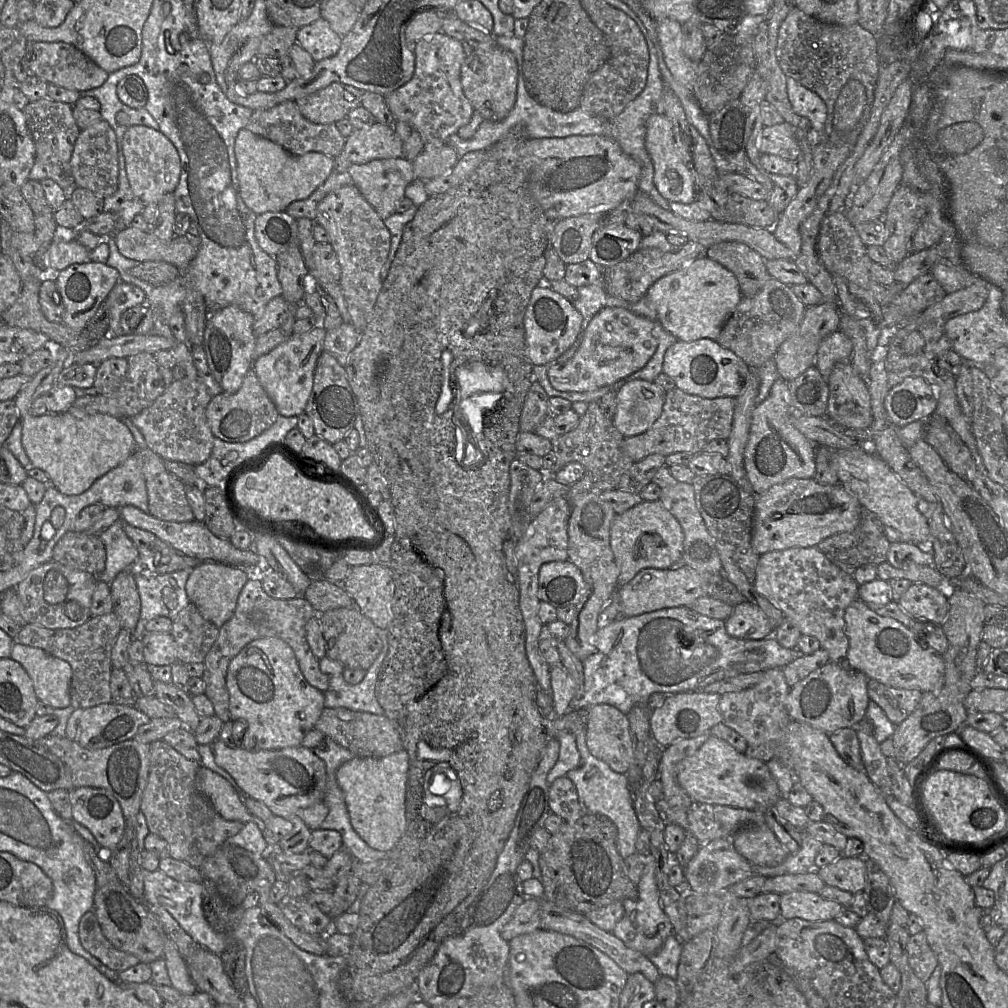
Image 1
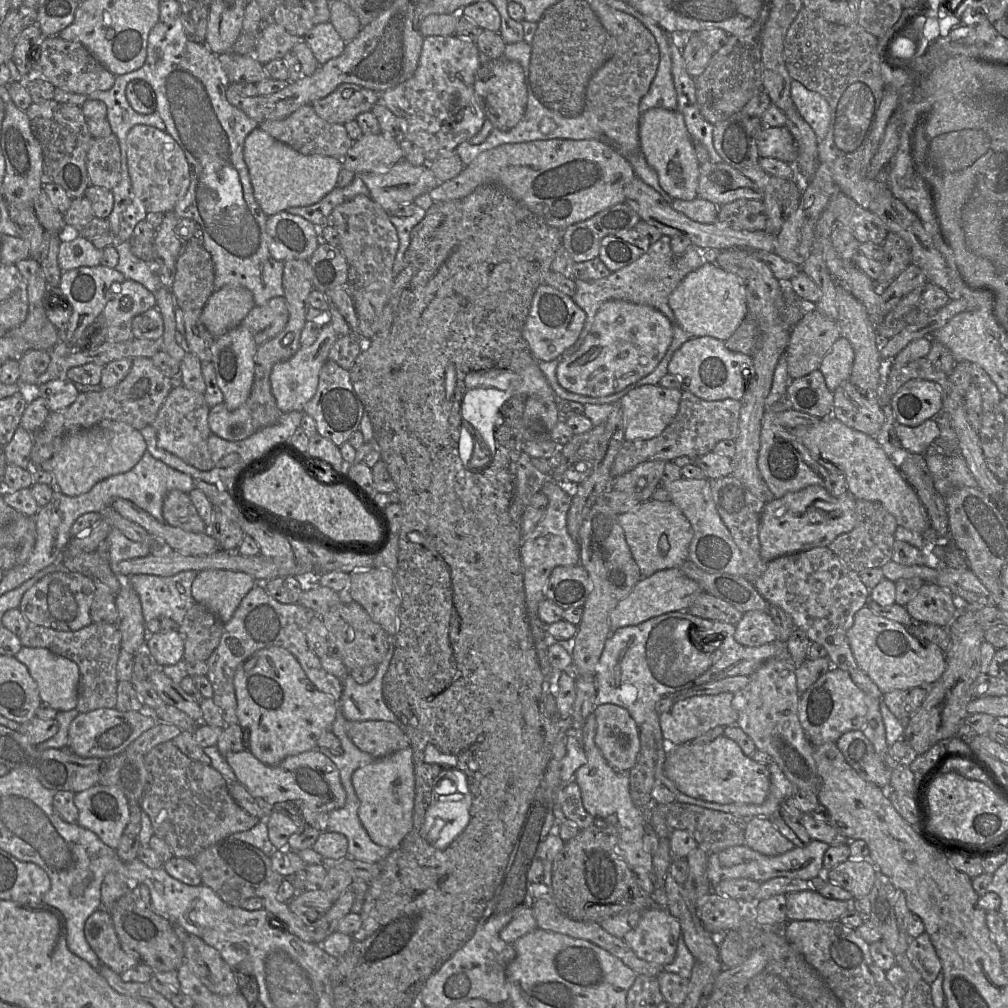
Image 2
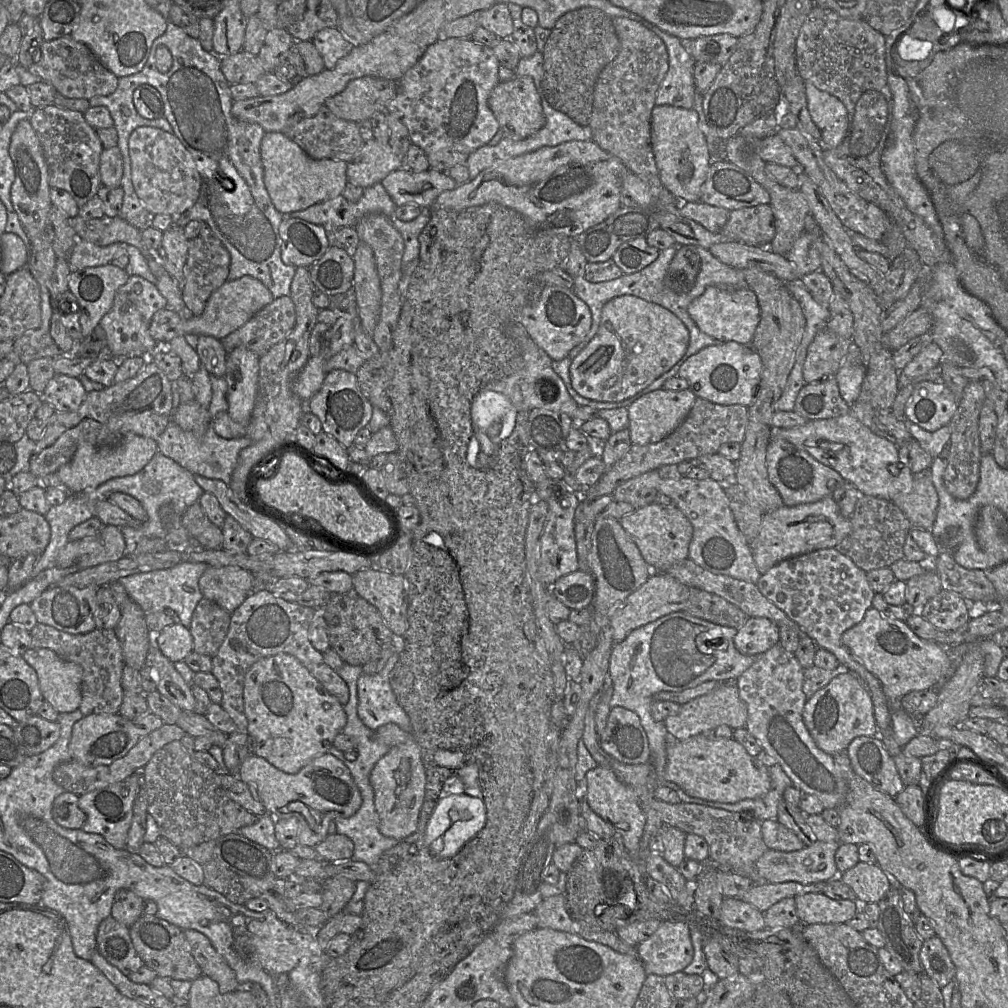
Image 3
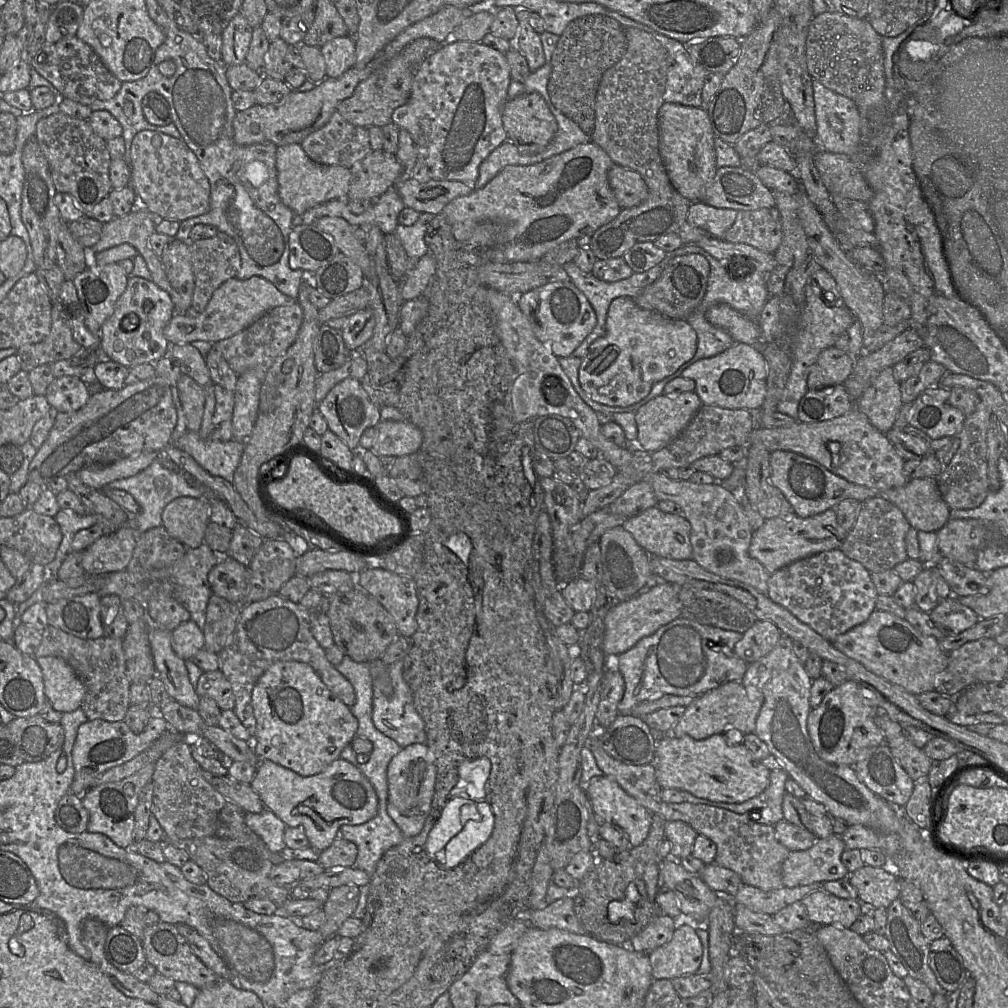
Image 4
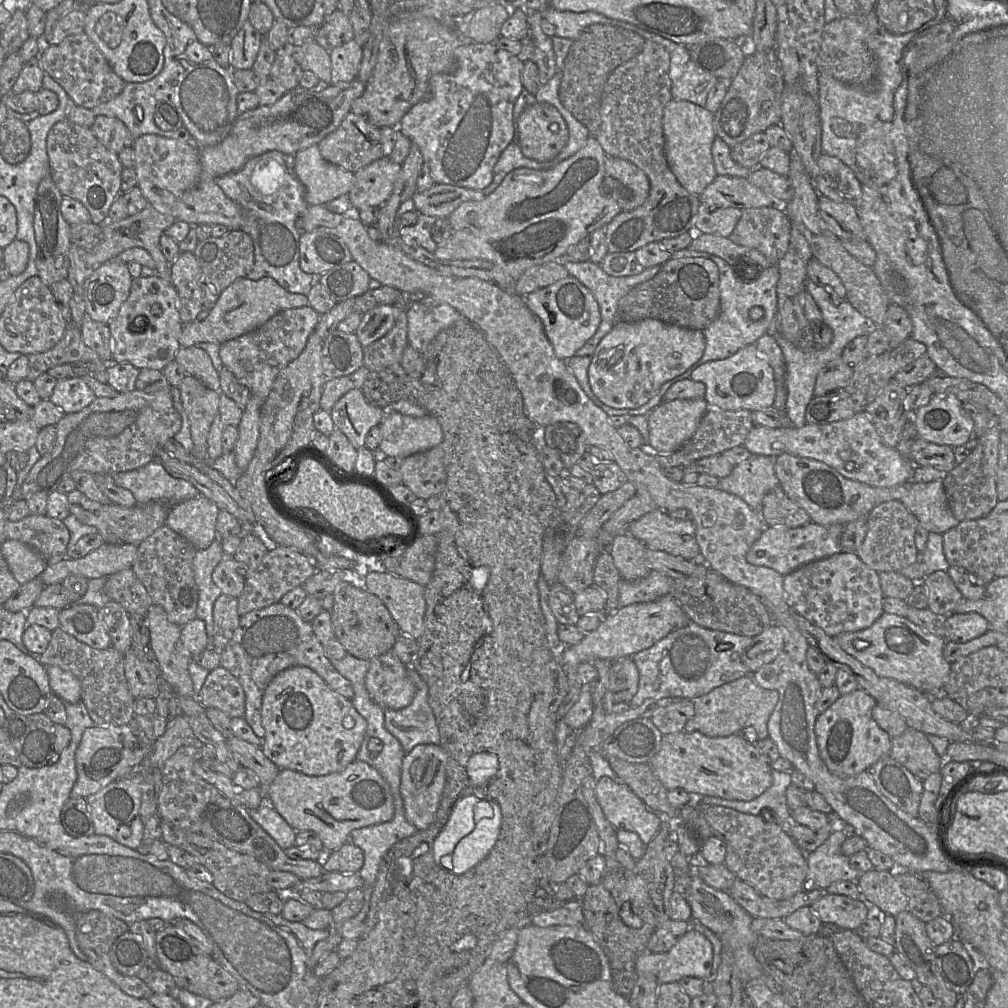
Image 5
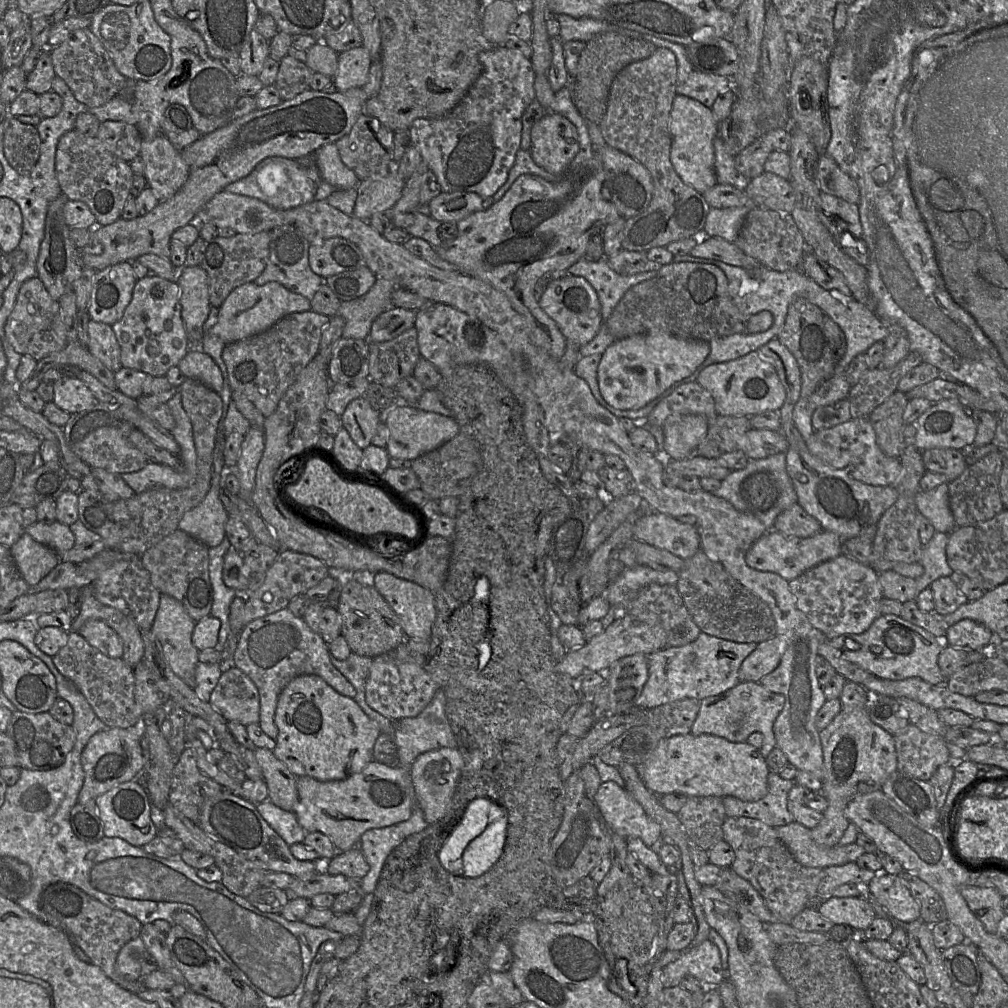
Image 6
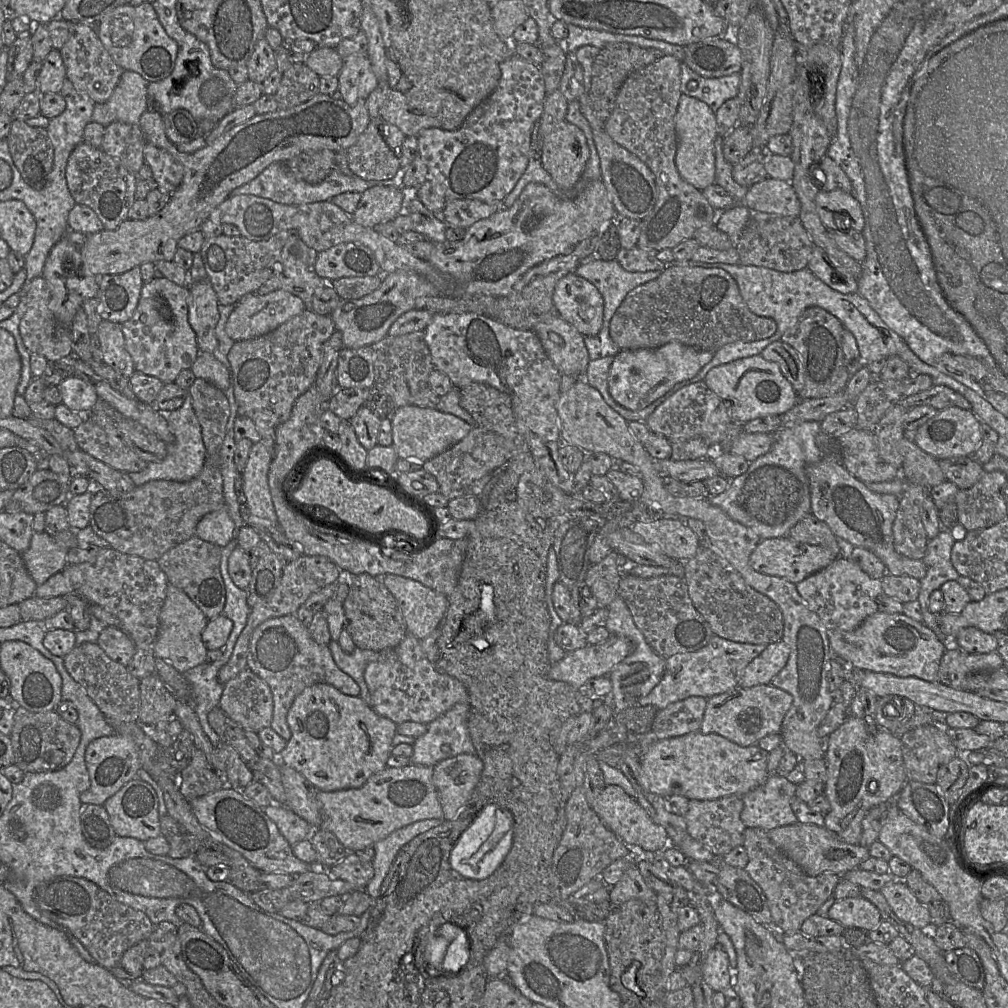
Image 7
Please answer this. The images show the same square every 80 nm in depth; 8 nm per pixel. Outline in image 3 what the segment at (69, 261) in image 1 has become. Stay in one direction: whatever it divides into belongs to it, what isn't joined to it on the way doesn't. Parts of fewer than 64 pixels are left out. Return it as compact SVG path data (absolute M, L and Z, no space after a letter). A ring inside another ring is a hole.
M77 239L77 243L67 259L68 265L72 272L111 264L115 257L127 254L127 245L127 243L117 242L101 247L94 242Z

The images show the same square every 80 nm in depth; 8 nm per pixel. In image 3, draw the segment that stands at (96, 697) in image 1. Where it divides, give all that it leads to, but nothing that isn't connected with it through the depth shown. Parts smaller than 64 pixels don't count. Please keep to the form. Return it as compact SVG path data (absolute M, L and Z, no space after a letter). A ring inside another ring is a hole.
M37 623L30 630L30 634L31 648L53 650L62 659L82 667L81 704L78 709L84 716L119 714L124 695L121 681L125 660L115 630L96 628L86 634L69 634L52 626Z

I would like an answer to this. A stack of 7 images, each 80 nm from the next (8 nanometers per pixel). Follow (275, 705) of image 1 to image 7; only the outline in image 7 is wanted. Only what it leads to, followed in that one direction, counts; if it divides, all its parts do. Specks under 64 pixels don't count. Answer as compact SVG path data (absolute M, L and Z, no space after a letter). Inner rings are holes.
M326 683L307 687L294 700L287 714L291 738L278 755L278 761L300 773L318 791L362 787L374 774L387 767L393 746L396 744L397 725L390 719L377 714L359 696L349 696Z

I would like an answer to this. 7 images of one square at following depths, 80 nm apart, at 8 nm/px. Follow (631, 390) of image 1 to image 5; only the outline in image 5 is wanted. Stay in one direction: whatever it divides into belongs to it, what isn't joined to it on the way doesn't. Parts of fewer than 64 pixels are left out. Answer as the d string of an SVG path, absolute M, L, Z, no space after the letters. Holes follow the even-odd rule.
M705 399L662 402L648 415L649 439L643 450L667 454L687 442L710 408Z

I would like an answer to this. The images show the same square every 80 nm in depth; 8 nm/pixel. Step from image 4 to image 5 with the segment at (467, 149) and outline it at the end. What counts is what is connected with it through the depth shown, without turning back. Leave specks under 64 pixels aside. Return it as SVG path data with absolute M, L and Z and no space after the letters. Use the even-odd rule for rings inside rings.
M465 43L455 51L456 68L451 73L437 74L429 81L429 91L427 97L414 105L401 119L399 128L403 135L407 137L412 144L415 144L422 156L424 163L429 167L433 181L437 184L447 184L457 187L464 187L474 190L483 190L489 186L493 180L493 168L497 163L503 150L513 141L515 141L515 122L514 105L517 98L524 90L522 83L522 71L524 67L523 56L516 56L504 49L499 48L494 43Z

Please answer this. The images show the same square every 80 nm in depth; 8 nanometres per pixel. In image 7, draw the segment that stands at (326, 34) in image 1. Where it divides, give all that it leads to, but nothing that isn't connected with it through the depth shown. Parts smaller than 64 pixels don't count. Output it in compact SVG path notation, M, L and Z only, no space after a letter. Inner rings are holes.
M351 55L345 58L337 78L337 94L349 105L360 99L366 100L378 85L378 79L372 71L367 55Z

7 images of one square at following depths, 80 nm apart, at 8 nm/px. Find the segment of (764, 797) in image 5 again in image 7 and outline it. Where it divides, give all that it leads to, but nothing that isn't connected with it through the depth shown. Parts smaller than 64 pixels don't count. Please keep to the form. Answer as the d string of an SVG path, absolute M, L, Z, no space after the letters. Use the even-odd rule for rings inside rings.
M771 773L761 786L742 796L741 820L746 827L765 831L797 823L790 806L796 788L786 777Z

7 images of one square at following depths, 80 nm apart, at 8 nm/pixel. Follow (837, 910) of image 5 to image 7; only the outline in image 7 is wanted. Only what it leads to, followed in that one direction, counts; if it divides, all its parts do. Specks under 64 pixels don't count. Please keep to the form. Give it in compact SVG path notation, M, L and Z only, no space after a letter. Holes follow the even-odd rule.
M862 895L837 899L830 907L827 918L839 922L845 928L854 927L868 931L876 929L883 921L879 909Z

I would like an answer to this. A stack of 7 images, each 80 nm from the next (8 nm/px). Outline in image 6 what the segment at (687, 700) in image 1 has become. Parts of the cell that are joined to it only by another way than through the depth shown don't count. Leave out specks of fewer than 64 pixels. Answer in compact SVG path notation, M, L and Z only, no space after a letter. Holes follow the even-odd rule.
M740 681L733 688L701 700L701 706L694 721L691 734L710 734L723 737L731 742L747 742L748 737L754 733L762 733L763 745L760 752L765 759L771 750L777 745L773 725L785 705L785 697L782 694L766 689L759 682Z

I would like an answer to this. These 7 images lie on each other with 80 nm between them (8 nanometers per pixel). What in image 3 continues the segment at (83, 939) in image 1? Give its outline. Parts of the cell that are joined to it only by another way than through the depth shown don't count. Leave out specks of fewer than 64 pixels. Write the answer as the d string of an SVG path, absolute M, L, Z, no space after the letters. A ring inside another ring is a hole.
M112 916L105 918L98 926L96 934L97 951L126 976L144 965L136 952L124 926Z

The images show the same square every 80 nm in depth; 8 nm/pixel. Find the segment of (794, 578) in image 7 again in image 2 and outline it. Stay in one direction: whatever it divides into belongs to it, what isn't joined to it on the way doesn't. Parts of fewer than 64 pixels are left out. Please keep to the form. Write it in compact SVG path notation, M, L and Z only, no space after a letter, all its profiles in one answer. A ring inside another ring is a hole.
M811 485L766 503L761 514L759 528L760 556L762 561L768 563L786 554L828 546L839 535L847 533L855 527L855 505L856 499L849 493L835 497L830 495L822 485Z

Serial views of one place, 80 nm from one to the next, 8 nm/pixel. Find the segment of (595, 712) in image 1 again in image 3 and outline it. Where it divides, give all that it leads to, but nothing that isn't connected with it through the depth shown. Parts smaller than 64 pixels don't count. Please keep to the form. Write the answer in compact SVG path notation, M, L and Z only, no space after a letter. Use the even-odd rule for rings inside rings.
M623 707L611 708L600 746L612 758L627 765L651 761L648 737L639 717Z

